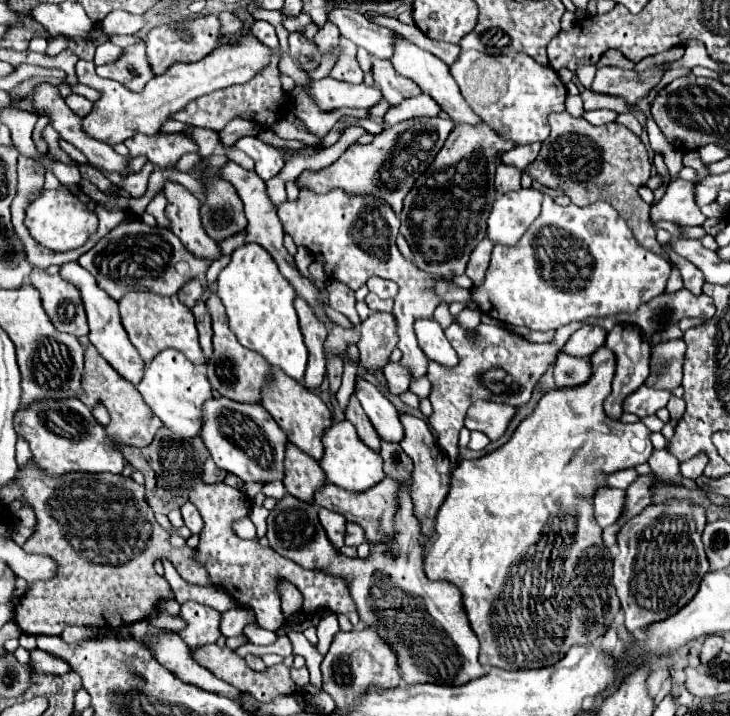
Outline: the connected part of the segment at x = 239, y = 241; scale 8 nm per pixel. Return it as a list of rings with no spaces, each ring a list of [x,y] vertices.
[[[246,230],[237,233],[236,235],[224,239],[222,243],[220,243],[220,247],[222,247],[222,255],[227,256],[231,255],[231,253],[238,247],[242,246],[245,242]]]

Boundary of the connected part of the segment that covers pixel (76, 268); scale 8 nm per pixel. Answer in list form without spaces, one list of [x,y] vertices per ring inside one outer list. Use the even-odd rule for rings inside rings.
[[[76,261],[64,263],[60,275],[62,275],[66,281],[74,283],[74,285],[78,287],[78,291],[82,293],[84,309],[86,309],[88,325],[90,325],[90,333],[88,333],[90,343],[98,349],[98,353],[100,353],[126,381],[130,381],[134,387],[138,387],[138,383],[142,381],[142,373],[144,373],[146,363],[142,361],[142,357],[138,355],[138,351],[136,351],[134,345],[130,343],[130,339],[128,339],[128,335],[126,335],[126,331],[124,331],[124,327],[122,327],[122,323],[120,323],[118,303],[116,303],[112,297],[108,297],[108,295],[98,287],[96,279],[94,279],[86,269],[82,269]]]

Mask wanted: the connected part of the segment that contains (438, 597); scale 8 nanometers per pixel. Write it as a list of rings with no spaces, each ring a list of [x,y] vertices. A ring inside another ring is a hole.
[[[288,493],[266,521],[266,537],[276,553],[294,559],[304,569],[322,569],[348,581],[362,623],[376,627],[382,639],[394,647],[406,683],[460,685],[484,675],[484,667],[478,663],[480,643],[466,621],[462,595],[454,585],[430,581],[424,575],[420,525],[412,509],[402,509],[402,501],[396,515],[398,535],[376,545],[368,559],[352,559],[336,551],[318,521],[318,509]]]

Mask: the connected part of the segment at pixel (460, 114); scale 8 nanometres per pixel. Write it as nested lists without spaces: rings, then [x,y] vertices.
[[[400,37],[400,39],[398,39],[398,45],[396,45],[396,53],[394,53],[394,57],[392,57],[392,65],[394,65],[394,69],[396,69],[400,75],[416,81],[418,87],[420,87],[426,95],[430,95],[430,97],[442,107],[442,111],[446,111],[446,113],[450,115],[450,119],[452,119],[454,123],[468,123],[468,125],[480,125],[480,123],[482,123],[482,119],[470,109],[470,105],[466,105],[464,97],[460,95],[460,89],[458,89],[456,81],[452,79],[452,75],[450,75],[450,71],[448,71],[448,65],[446,65],[444,61],[440,61],[438,57],[426,53],[424,49],[416,47],[414,43],[410,43],[410,41],[406,41],[406,39]]]

